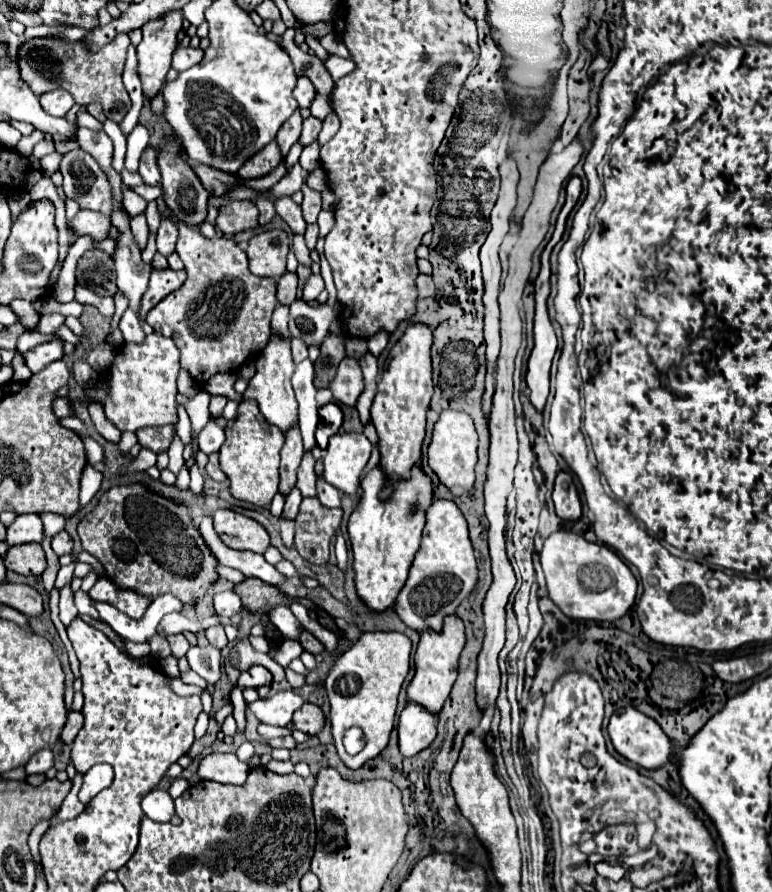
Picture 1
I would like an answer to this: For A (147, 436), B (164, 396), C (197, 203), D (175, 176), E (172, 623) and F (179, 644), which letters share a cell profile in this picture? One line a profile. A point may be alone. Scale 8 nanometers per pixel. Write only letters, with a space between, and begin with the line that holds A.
A
B
C D
E
F

